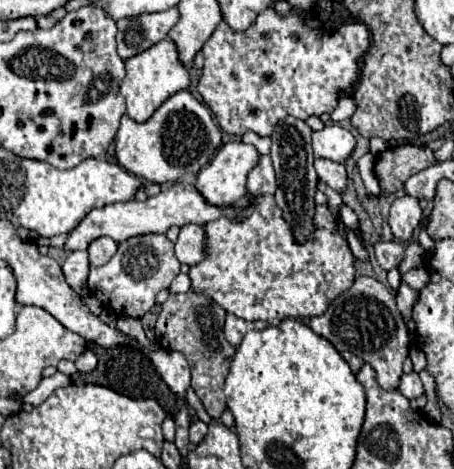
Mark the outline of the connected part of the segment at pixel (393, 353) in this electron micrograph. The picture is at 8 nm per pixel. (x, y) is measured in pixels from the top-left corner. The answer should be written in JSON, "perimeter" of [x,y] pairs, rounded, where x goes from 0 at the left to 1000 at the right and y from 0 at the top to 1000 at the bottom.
{"perimeter":[[[789,588],[771,618],[749,627],[709,674],[683,682],[683,699],[736,733],[744,751],[775,751],[815,776],[846,832],[868,832],[885,802],[885,772],[899,759],[903,712],[872,652],[868,627],[815,588]]]}

